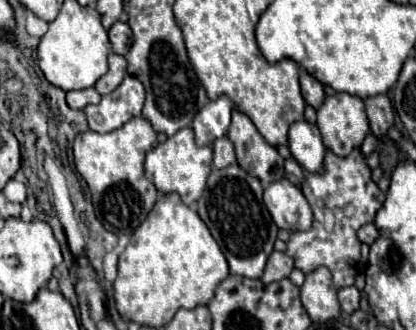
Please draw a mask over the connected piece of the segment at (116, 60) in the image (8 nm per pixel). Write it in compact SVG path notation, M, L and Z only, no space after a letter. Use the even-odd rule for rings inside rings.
M111 53L109 55L109 71L95 83L95 89L99 95L109 95L127 75L127 61L125 57Z

